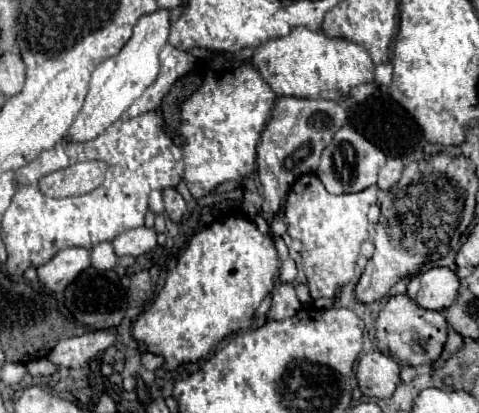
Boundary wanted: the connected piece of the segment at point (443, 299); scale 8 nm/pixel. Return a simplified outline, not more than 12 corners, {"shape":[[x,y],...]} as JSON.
{"shape":[[430,268],[408,284],[426,310],[444,310],[458,296],[450,268]]}

